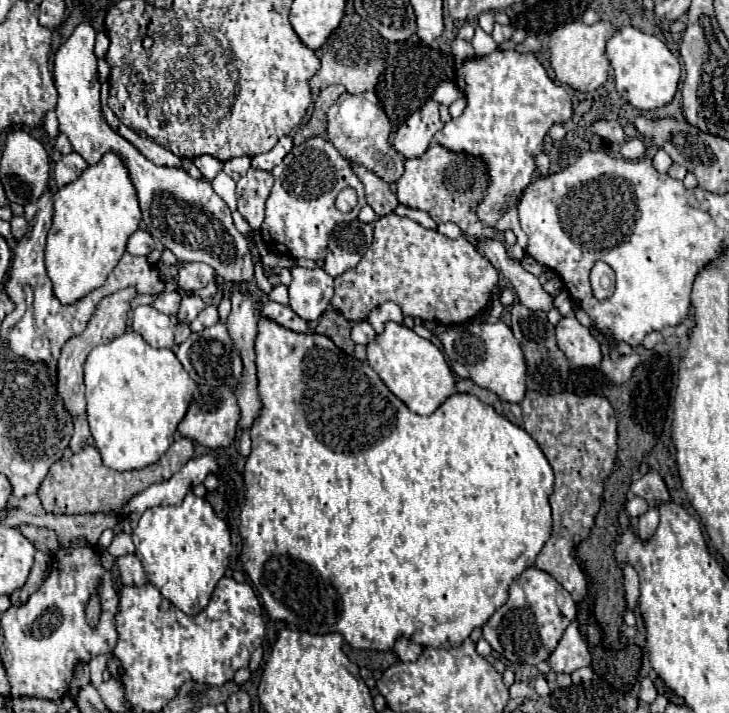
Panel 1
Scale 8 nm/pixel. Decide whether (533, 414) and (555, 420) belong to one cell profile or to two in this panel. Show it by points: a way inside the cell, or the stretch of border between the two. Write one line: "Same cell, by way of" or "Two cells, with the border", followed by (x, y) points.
Same cell, by way of (535, 410)

